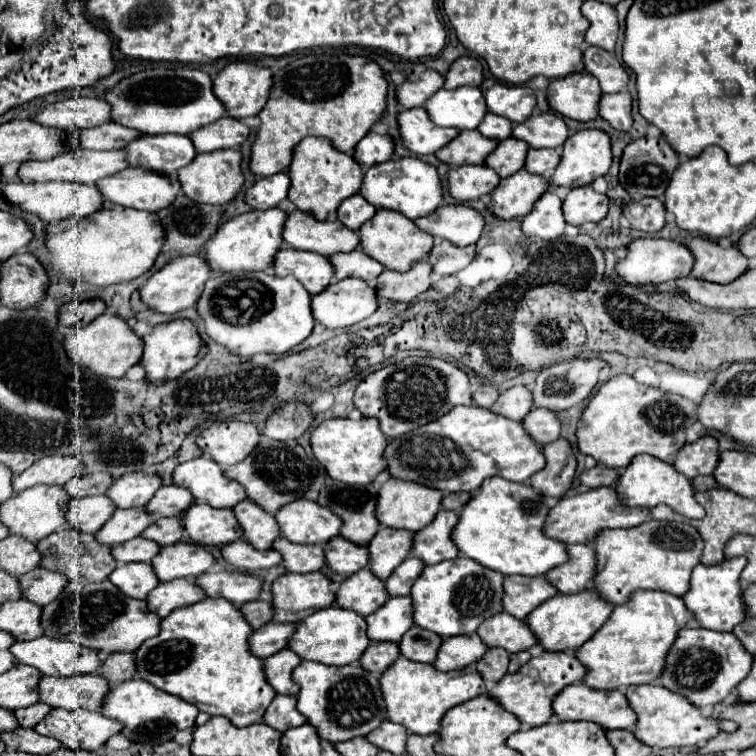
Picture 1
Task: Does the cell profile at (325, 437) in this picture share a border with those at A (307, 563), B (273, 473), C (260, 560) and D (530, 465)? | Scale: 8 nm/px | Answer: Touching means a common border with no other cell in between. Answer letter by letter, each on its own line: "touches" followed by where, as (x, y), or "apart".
A: apart
B: touches (318, 462)
C: apart
D: touches (383, 454)

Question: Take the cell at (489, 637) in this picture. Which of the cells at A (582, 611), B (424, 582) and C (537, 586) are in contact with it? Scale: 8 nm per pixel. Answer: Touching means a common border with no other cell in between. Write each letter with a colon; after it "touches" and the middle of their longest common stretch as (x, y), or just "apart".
A: touches (531, 631)
B: touches (488, 618)
C: touches (514, 616)

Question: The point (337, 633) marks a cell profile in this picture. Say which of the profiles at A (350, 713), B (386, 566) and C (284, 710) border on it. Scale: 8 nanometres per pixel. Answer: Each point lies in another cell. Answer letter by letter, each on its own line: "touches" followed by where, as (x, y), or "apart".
A: touches (327, 664)
B: apart
C: apart

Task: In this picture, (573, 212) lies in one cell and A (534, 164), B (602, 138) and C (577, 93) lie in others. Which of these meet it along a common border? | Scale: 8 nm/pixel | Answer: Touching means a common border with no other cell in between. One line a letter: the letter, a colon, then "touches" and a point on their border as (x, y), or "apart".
A: apart
B: touches (581, 186)
C: apart

